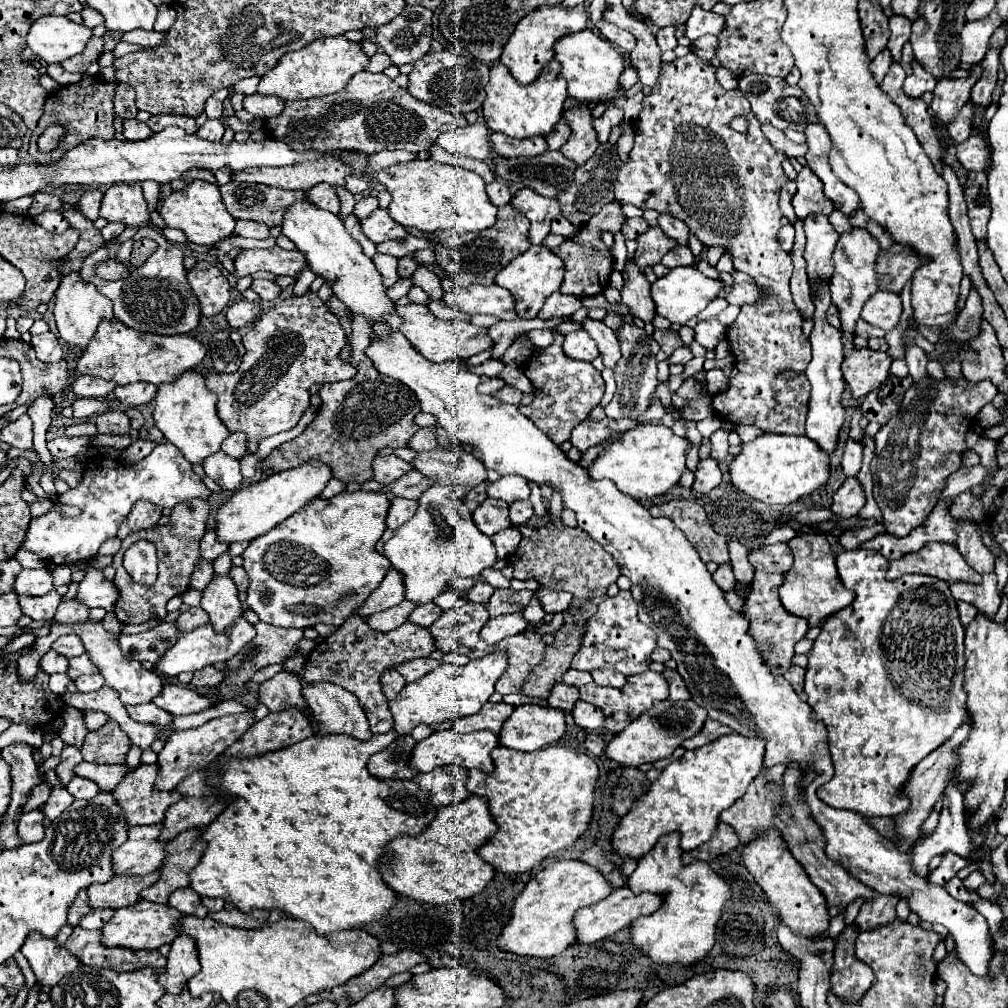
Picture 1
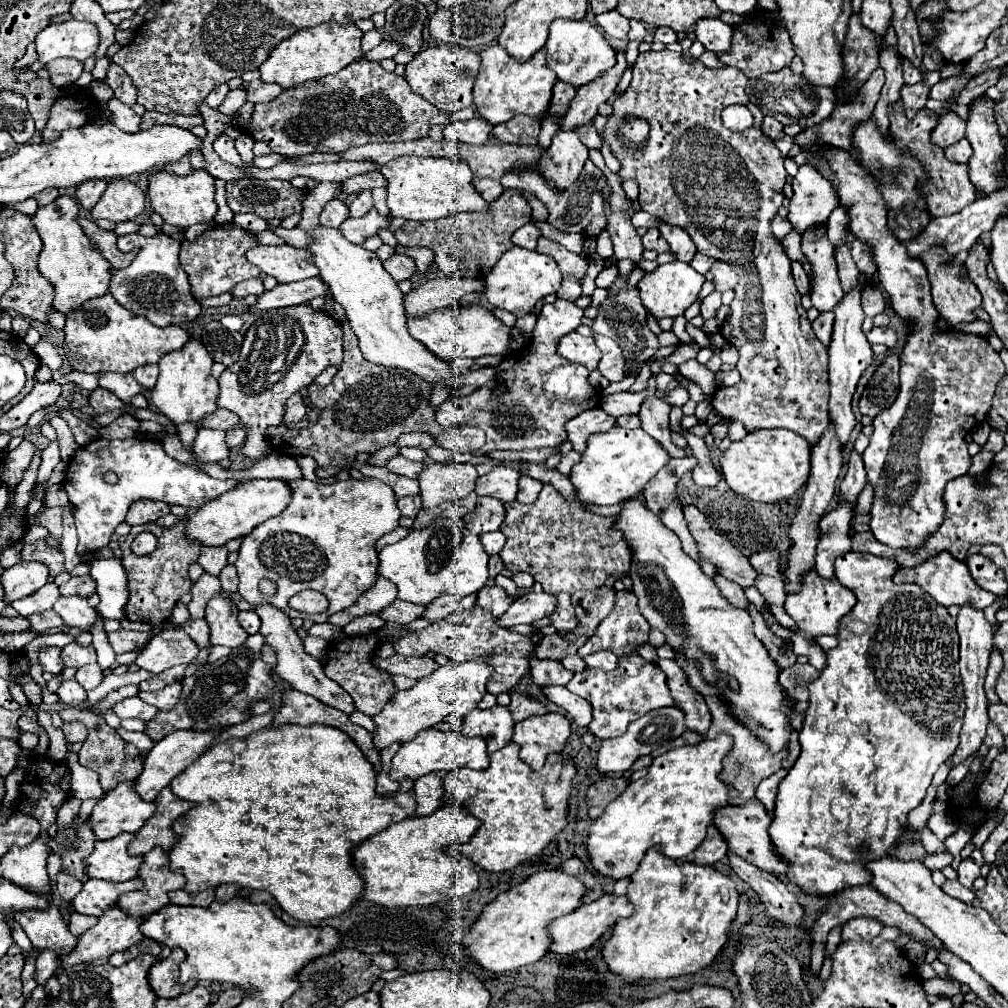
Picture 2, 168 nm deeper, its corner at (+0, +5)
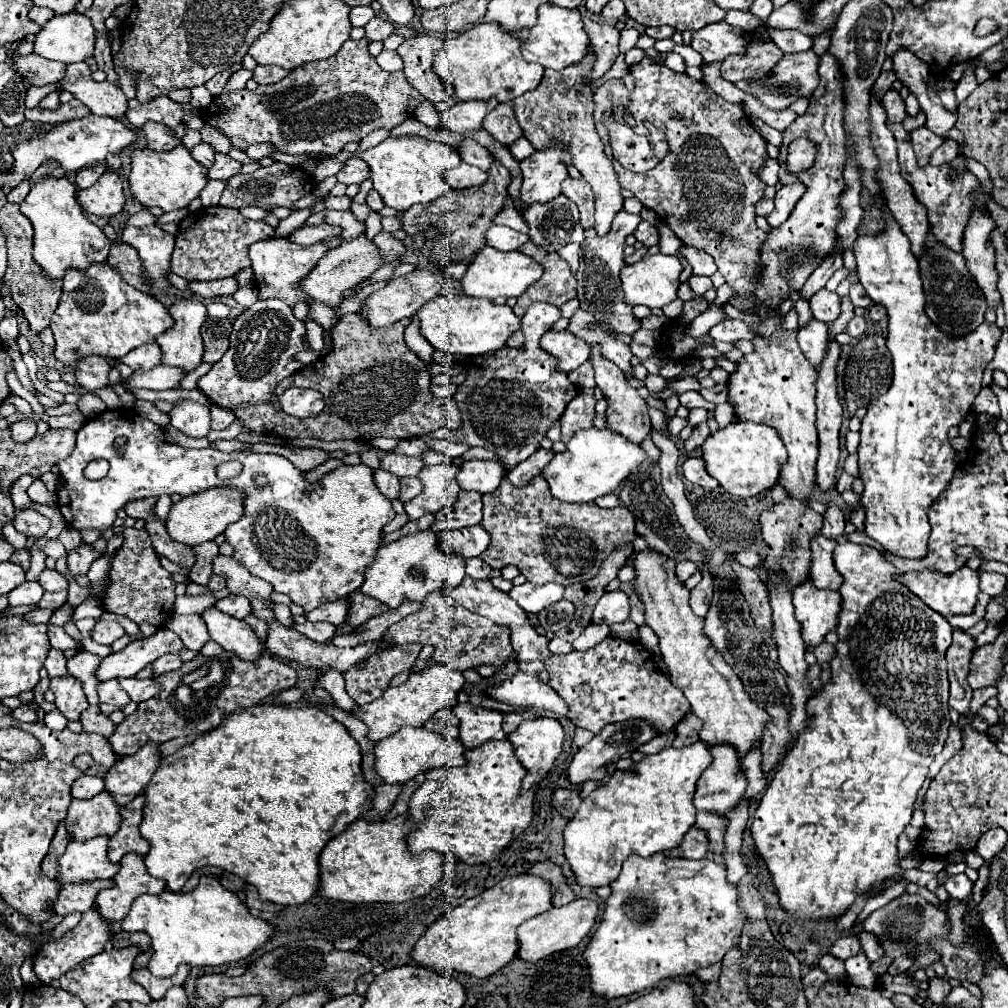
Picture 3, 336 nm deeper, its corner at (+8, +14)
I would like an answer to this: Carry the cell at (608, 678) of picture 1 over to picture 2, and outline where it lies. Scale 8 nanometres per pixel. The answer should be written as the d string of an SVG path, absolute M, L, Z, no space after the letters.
M597 652L597 654L591 654L585 658L585 664L589 668L599 668L599 670L607 670L607 672L615 670L617 662L619 662L617 656L611 652Z

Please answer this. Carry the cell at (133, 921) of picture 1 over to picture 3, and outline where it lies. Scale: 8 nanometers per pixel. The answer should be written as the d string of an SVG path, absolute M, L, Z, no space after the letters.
M89 909L87 913L83 913L83 919L79 921L79 925L75 929L71 929L65 937L61 937L59 941L49 941L41 947L41 951L33 959L33 971L41 983L49 985L53 979L59 979L63 973L71 971L81 961L101 953L103 945L109 941L109 937L111 937L111 925L95 909Z

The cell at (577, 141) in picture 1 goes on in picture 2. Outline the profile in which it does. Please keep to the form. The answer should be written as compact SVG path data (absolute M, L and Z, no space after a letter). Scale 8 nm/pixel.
M559 130L543 154L539 170L555 188L567 188L579 178L587 158L589 150L579 142L579 134Z

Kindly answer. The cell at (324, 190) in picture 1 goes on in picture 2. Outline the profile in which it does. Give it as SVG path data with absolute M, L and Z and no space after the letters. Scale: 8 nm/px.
M333 198L325 204L319 220L323 226L333 226L333 228L339 228L343 224L343 220L349 216L349 210L347 206L339 200L339 198Z

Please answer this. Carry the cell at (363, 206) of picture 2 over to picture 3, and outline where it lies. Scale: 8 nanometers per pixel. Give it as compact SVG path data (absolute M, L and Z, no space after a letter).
M327 197L325 199L325 209L335 209L335 211L347 211L351 207L349 197Z

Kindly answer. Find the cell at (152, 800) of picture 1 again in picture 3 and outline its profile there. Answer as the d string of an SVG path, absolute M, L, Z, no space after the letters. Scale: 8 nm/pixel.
M99 793L93 799L73 799L65 817L67 833L73 841L89 841L93 837L113 837L119 829L119 807L109 793Z

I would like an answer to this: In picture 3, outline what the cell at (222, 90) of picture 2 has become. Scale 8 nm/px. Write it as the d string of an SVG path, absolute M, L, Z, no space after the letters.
M227 69L227 71L221 71L221 73L217 73L215 77L211 77L211 79L205 83L205 87L211 91L211 95L219 95L219 93L223 91L223 87L227 85L229 77L231 77L231 71L229 71L229 69Z

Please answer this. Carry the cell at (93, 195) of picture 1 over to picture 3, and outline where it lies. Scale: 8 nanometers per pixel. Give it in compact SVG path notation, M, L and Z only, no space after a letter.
M97 163L97 165L91 165L91 167L87 167L87 169L81 169L81 171L75 175L75 185L77 185L79 189L91 187L91 185L101 177L101 173L103 173L105 169L107 169L105 163Z

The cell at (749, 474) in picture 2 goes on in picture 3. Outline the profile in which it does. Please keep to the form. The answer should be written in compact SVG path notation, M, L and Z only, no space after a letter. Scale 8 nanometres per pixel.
M737 421L727 425L725 429L717 429L707 437L701 449L707 473L715 477L729 495L739 499L769 491L777 483L783 461L787 461L787 449L775 429L751 421Z

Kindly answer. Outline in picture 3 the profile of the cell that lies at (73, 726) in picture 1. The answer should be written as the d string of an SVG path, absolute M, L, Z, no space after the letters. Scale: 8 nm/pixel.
M49 649L47 661L45 661L45 669L49 671L49 677L63 677L63 675L67 675L63 653L59 653L57 649Z

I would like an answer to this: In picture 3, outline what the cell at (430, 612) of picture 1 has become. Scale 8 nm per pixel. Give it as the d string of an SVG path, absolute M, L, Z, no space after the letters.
M361 591L351 593L347 599L349 599L349 609L347 609L347 625L349 627L359 627L367 619L387 611L387 607L383 609L383 605L379 601L363 595Z

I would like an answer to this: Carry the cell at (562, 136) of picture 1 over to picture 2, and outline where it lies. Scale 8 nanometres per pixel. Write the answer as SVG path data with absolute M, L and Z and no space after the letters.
M617 52L617 66L611 72L577 90L577 96L571 100L569 110L561 120L561 130L575 130L577 126L589 124L597 116L597 108L613 96L613 90L625 68L625 52Z

